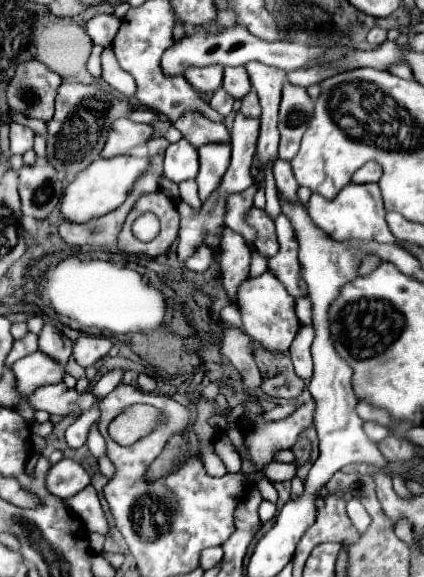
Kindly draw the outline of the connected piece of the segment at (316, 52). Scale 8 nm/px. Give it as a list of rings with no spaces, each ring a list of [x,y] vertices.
[[[206,22],[198,28],[190,28],[184,38],[174,42],[162,56],[162,70],[168,76],[182,74],[190,66],[210,66],[210,64],[220,64],[220,66],[244,66],[252,60],[258,60],[262,64],[282,68],[286,72],[302,68],[308,60],[314,60],[322,56],[326,50],[324,48],[308,48],[296,42],[266,42],[258,40],[250,30],[242,24],[234,26],[218,26],[216,22]]]

